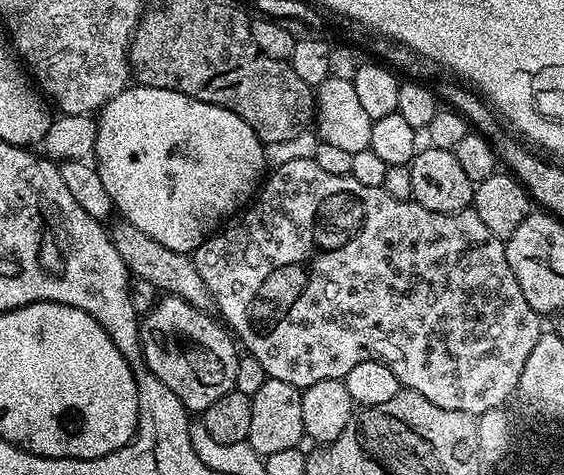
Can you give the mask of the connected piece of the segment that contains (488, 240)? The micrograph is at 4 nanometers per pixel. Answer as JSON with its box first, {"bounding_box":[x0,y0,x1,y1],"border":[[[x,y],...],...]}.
{"bounding_box":[193,160,541,418],"border":[[[298,160],[285,162],[280,168],[274,169],[264,179],[257,195],[246,205],[242,215],[231,223],[208,236],[195,249],[193,259],[197,274],[201,274],[201,282],[205,282],[214,307],[219,307],[218,315],[222,323],[242,347],[243,344],[247,347],[245,349],[249,355],[261,362],[270,379],[289,382],[294,388],[302,390],[313,386],[313,382],[342,380],[349,370],[353,370],[353,366],[357,366],[357,362],[372,360],[389,366],[404,389],[421,393],[429,398],[429,402],[433,402],[433,406],[461,410],[476,418],[486,412],[502,409],[503,403],[511,395],[516,395],[521,370],[525,370],[525,362],[529,362],[529,354],[533,354],[533,346],[537,346],[541,335],[541,316],[533,310],[533,306],[529,306],[529,302],[525,302],[525,294],[521,294],[521,286],[513,270],[509,270],[506,243],[493,234],[493,230],[489,230],[481,218],[477,218],[475,211],[441,214],[425,210],[425,206],[416,204],[412,199],[393,198],[384,188],[361,186],[361,182],[351,175],[328,174],[321,170],[321,166],[317,166],[315,160]]]}

